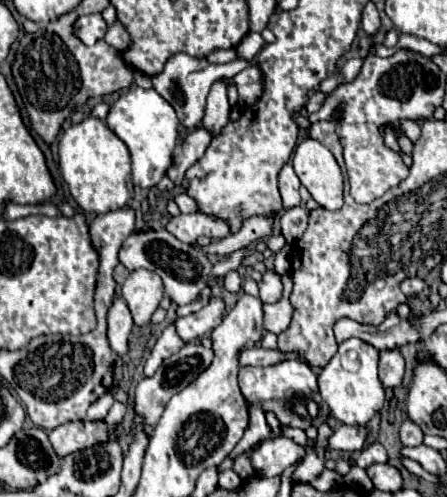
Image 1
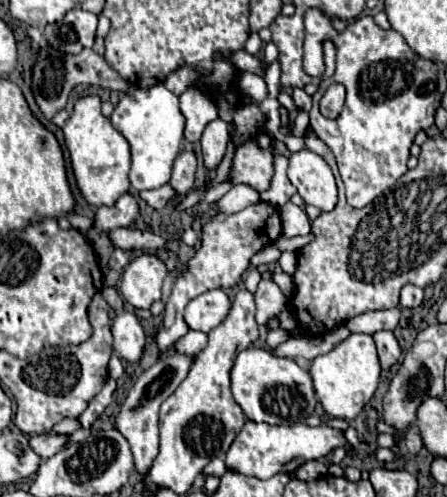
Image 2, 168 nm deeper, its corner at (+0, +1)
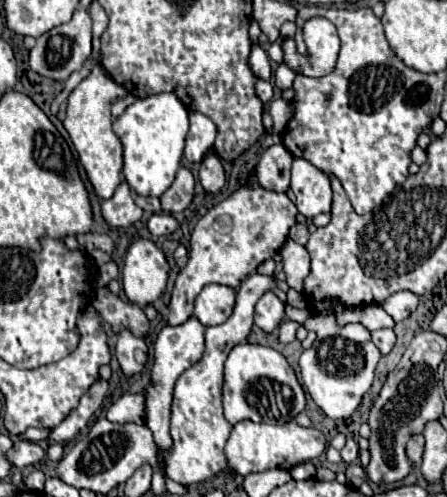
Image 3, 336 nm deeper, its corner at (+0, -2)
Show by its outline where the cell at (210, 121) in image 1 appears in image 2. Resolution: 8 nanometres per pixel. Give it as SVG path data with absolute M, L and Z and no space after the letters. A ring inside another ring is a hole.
M223 119L211 121L201 137L201 149L203 149L203 163L207 171L213 171L219 167L219 163L223 161L223 155L227 151L227 141L229 141L229 133L227 133L229 125Z

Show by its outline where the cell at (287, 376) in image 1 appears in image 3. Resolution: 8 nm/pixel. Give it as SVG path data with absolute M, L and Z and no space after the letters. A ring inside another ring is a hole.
M239 344L229 352L229 358L225 362L223 408L225 418L231 424L237 424L241 420L287 424L305 410L305 392L295 376L295 370L283 354L269 346Z

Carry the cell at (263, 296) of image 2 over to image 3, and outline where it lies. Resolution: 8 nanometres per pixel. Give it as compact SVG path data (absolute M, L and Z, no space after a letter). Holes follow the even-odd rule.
M273 290L265 292L255 306L255 324L263 332L273 332L285 320L285 308Z

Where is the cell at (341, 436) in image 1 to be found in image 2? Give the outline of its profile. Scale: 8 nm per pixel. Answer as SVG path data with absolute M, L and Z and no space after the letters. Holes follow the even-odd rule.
M247 421L225 455L225 467L231 471L237 471L237 473L243 473L243 475L257 477L257 479L269 479L277 473L291 475L303 463L313 461L313 459L321 459L337 447L345 447L343 431L331 429L325 423L321 423L317 427L309 427L305 423L267 425L267 423Z

